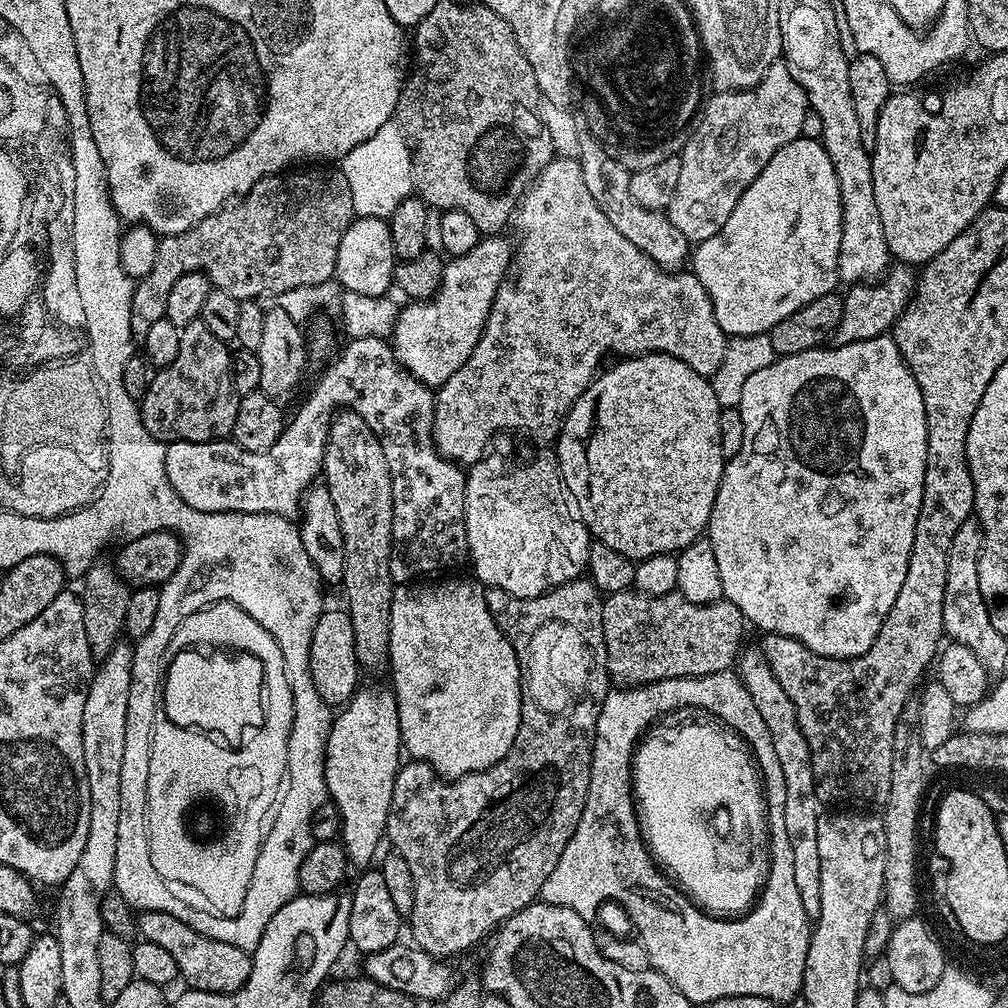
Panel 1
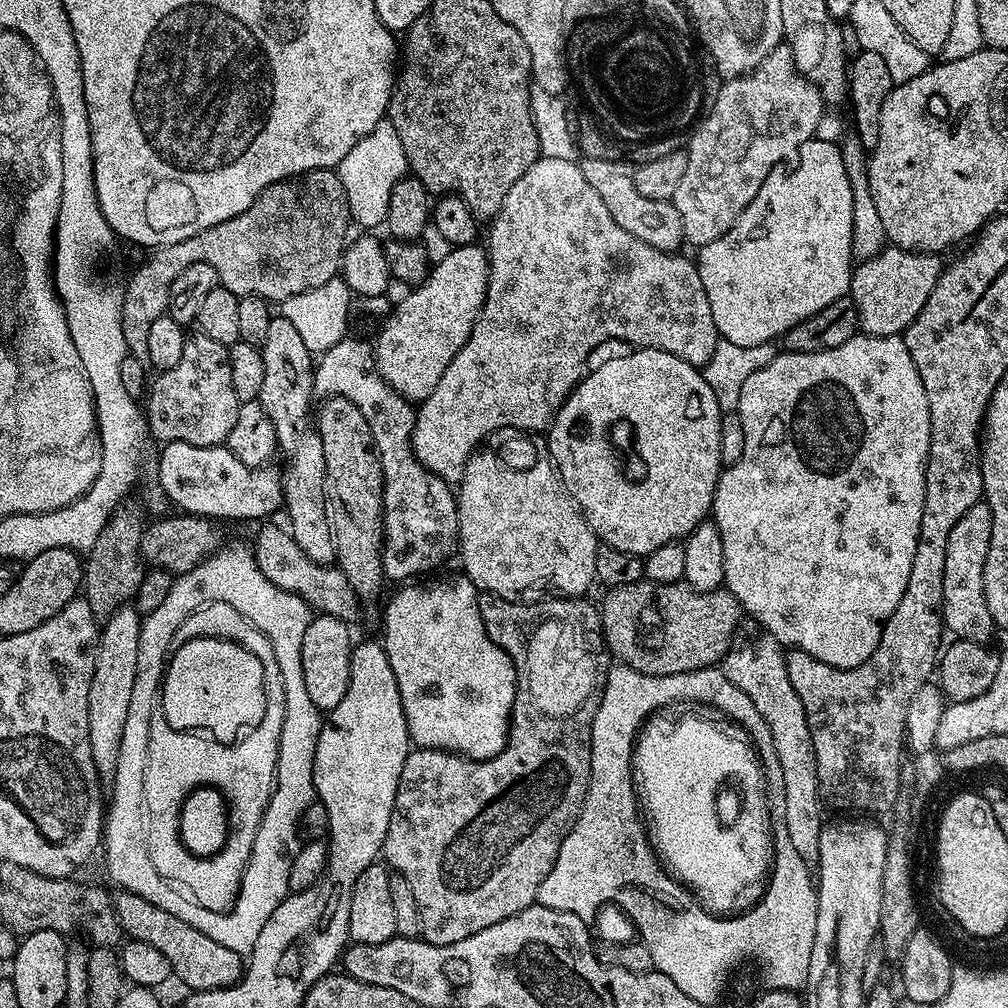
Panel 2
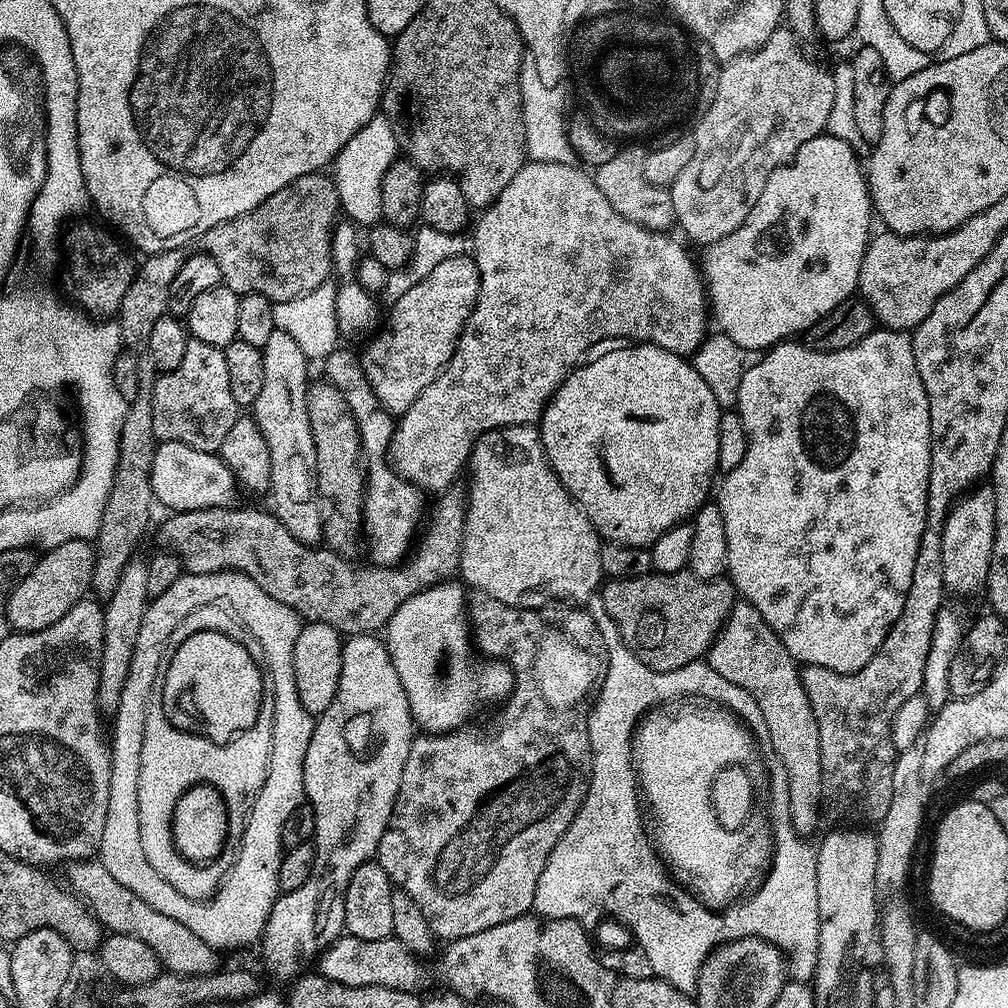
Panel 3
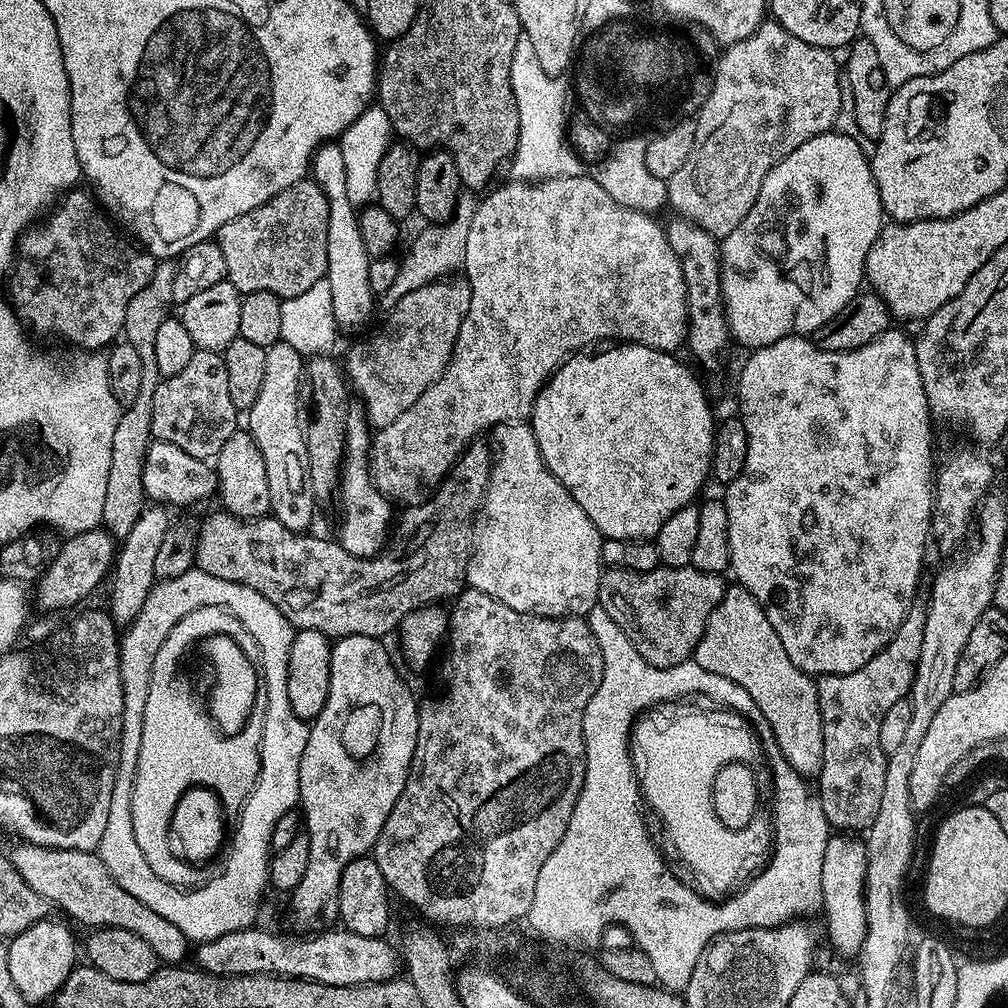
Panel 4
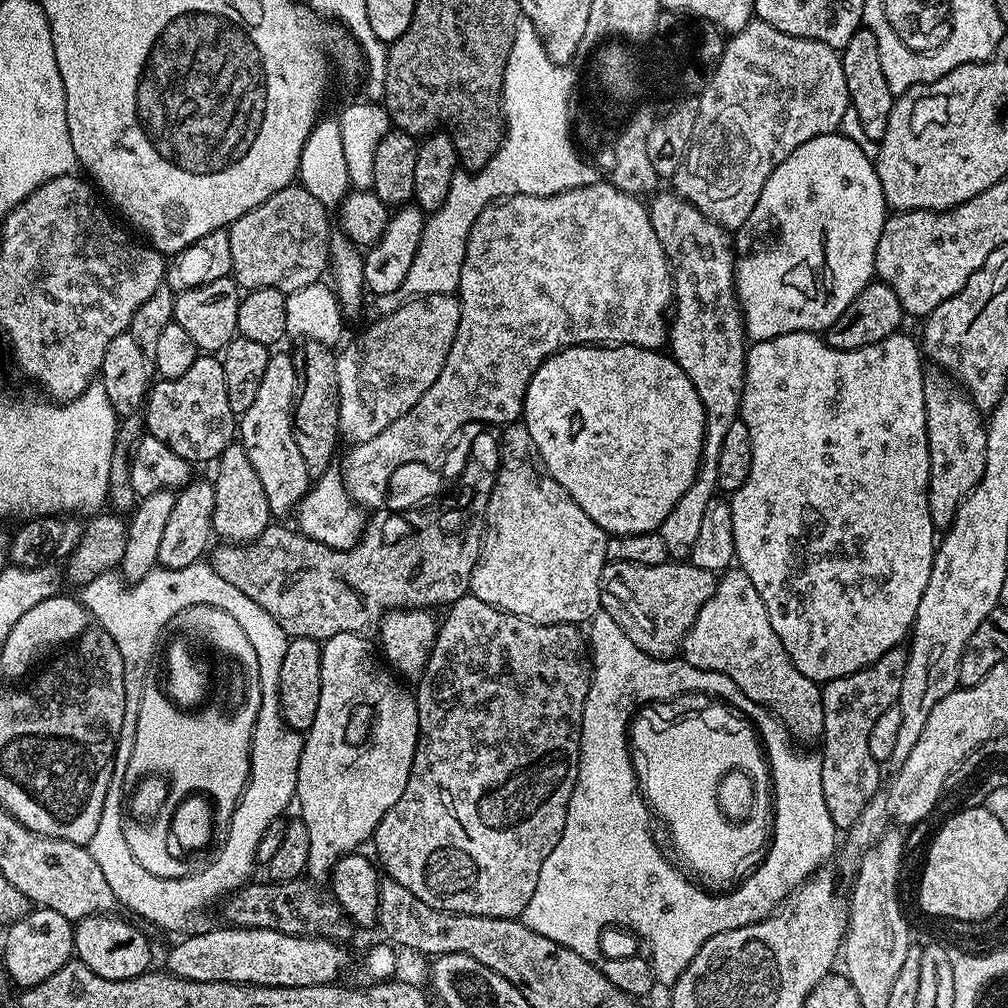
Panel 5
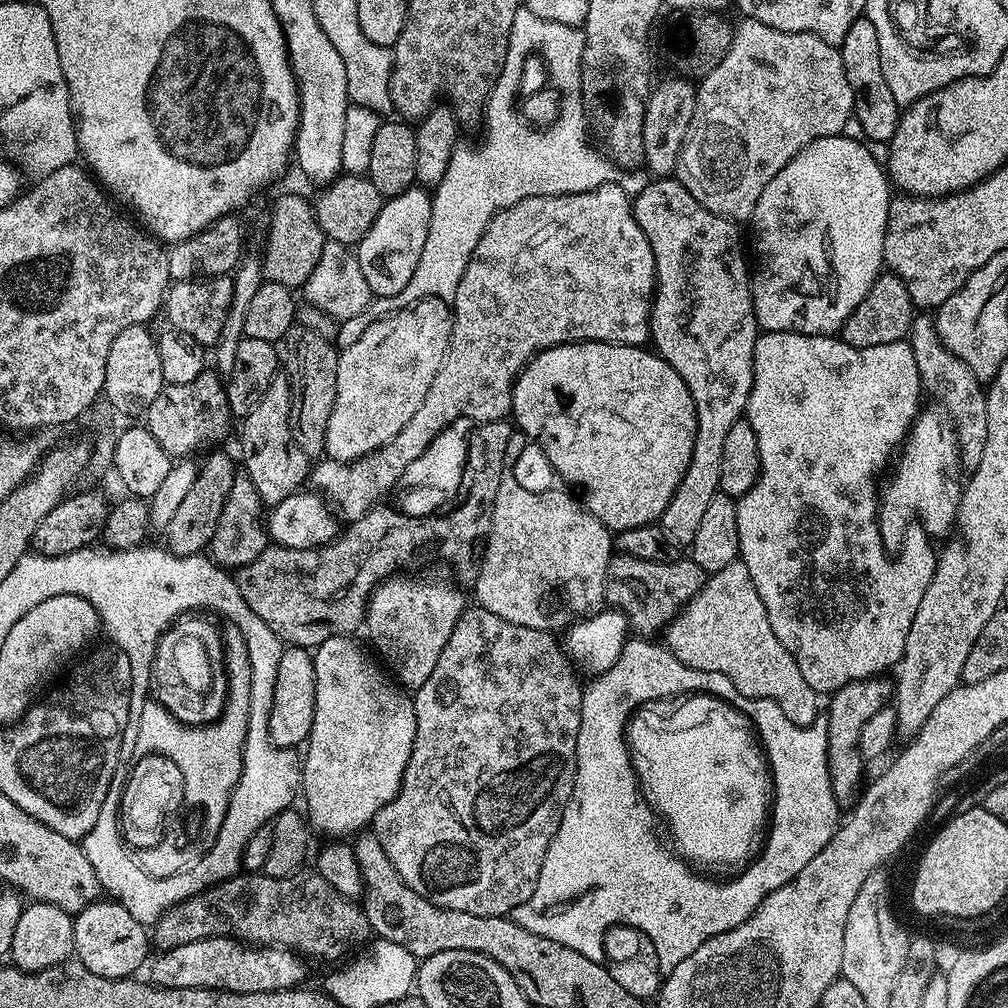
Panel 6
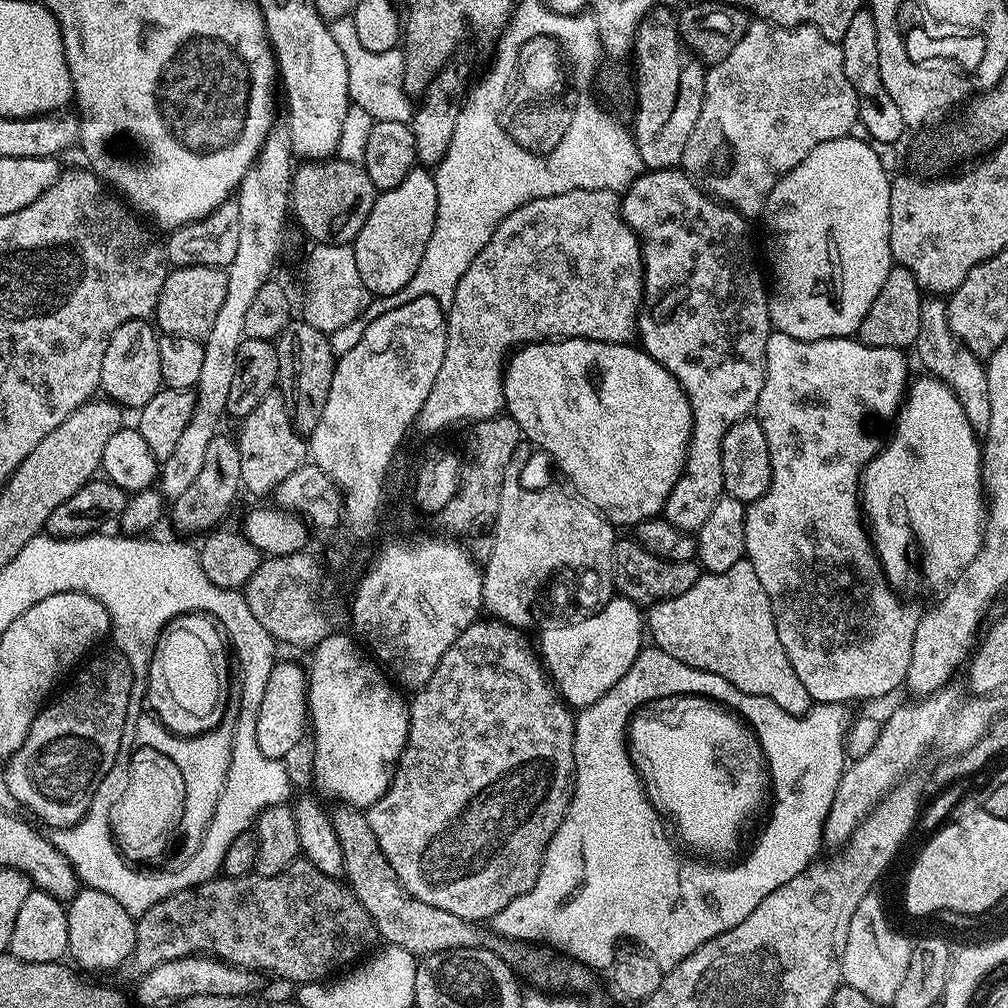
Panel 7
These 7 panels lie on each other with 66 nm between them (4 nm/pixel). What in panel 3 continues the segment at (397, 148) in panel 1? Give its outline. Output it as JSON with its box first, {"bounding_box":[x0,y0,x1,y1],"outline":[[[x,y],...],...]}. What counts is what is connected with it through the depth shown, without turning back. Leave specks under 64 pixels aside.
{"bounding_box":[334,114,398,226],"outline":[[[382,114],[370,118],[346,146],[337,154],[334,161],[334,179],[340,207],[343,215],[357,226],[371,226],[382,220],[382,178],[386,178],[386,170],[398,159],[398,149],[394,130],[390,122]]]}

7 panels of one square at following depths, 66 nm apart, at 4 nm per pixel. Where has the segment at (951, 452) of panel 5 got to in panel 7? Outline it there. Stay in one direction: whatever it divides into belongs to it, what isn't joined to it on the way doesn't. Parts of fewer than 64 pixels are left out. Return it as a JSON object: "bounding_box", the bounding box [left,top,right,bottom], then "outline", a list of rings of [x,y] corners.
{"bounding_box":[914,294,990,434],"outline":[[[931,294],[921,299],[922,314],[918,318],[918,338],[914,353],[920,359],[925,373],[935,376],[950,388],[954,398],[962,402],[962,410],[970,420],[970,426],[978,434],[987,433],[990,426],[990,382],[985,361],[970,351],[950,330],[948,306],[941,297]]]}

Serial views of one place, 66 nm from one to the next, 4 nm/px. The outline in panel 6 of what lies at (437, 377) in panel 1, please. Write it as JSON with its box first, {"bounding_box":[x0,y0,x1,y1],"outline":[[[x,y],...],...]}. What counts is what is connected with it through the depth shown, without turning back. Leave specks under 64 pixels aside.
{"bounding_box":[324,297,452,462],"outline":[[[426,297],[408,308],[392,312],[363,331],[362,336],[352,346],[339,349],[338,390],[334,406],[330,410],[330,422],[326,422],[324,452],[327,459],[337,462],[351,462],[376,452],[386,446],[414,418],[426,390],[434,383],[434,374],[446,358],[446,350],[452,333],[452,310],[450,304],[442,298]]]}

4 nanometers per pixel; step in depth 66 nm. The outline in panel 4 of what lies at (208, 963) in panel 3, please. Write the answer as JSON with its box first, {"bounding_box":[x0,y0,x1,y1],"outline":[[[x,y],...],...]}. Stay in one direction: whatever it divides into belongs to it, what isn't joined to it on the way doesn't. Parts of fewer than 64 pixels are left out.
{"bounding_box":[10,842,190,966],"outline":[[[23,842],[17,845],[17,848],[10,852],[14,870],[22,874],[26,886],[30,886],[34,894],[42,894],[42,898],[47,900],[53,909],[61,908],[69,921],[77,920],[78,923],[85,924],[88,930],[130,930],[130,934],[142,938],[142,942],[146,942],[146,946],[154,950],[157,961],[164,966],[180,966],[187,961],[184,960],[187,956],[189,959],[190,941],[184,937],[182,930],[178,930],[178,926],[166,922],[166,918],[138,902],[138,898],[126,894],[126,890],[122,890],[122,886],[118,886],[118,882],[110,878],[110,870],[106,870],[96,852],[47,848]]]}

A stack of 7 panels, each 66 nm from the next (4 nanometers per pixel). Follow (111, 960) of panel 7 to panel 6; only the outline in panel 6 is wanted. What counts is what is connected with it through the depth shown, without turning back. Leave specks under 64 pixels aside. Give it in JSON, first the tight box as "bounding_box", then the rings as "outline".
{"bounding_box":[72,898,150,980],"outline":[[[111,898],[98,899],[92,904],[87,904],[81,912],[75,913],[72,925],[72,950],[75,959],[80,960],[86,970],[94,970],[94,974],[102,978],[127,980],[135,977],[140,967],[140,971],[145,967],[149,959],[150,932],[142,922],[138,922],[138,918],[133,918],[128,913],[126,906]]]}

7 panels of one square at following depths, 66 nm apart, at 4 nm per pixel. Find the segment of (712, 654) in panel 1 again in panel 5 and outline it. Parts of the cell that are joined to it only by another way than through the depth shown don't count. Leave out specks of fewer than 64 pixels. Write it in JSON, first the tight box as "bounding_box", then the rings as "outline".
{"bounding_box":[600,560,717,660],"outline":[[[609,560],[602,570],[600,579],[600,606],[646,654],[659,660],[671,660],[681,651],[684,635],[694,626],[694,618],[698,618],[698,610],[710,602],[716,589],[717,573],[702,570],[690,562],[669,562],[658,566],[638,566],[634,562],[614,562]]]}

